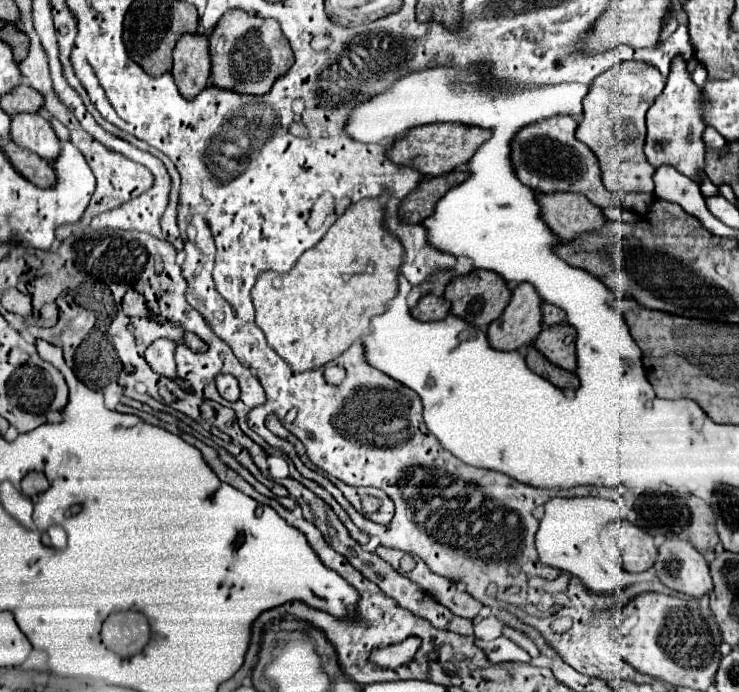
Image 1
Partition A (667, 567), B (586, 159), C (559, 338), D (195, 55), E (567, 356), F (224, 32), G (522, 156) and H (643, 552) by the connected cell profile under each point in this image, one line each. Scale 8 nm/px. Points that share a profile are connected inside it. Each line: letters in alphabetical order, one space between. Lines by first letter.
A
B G
C E
D
F
H

